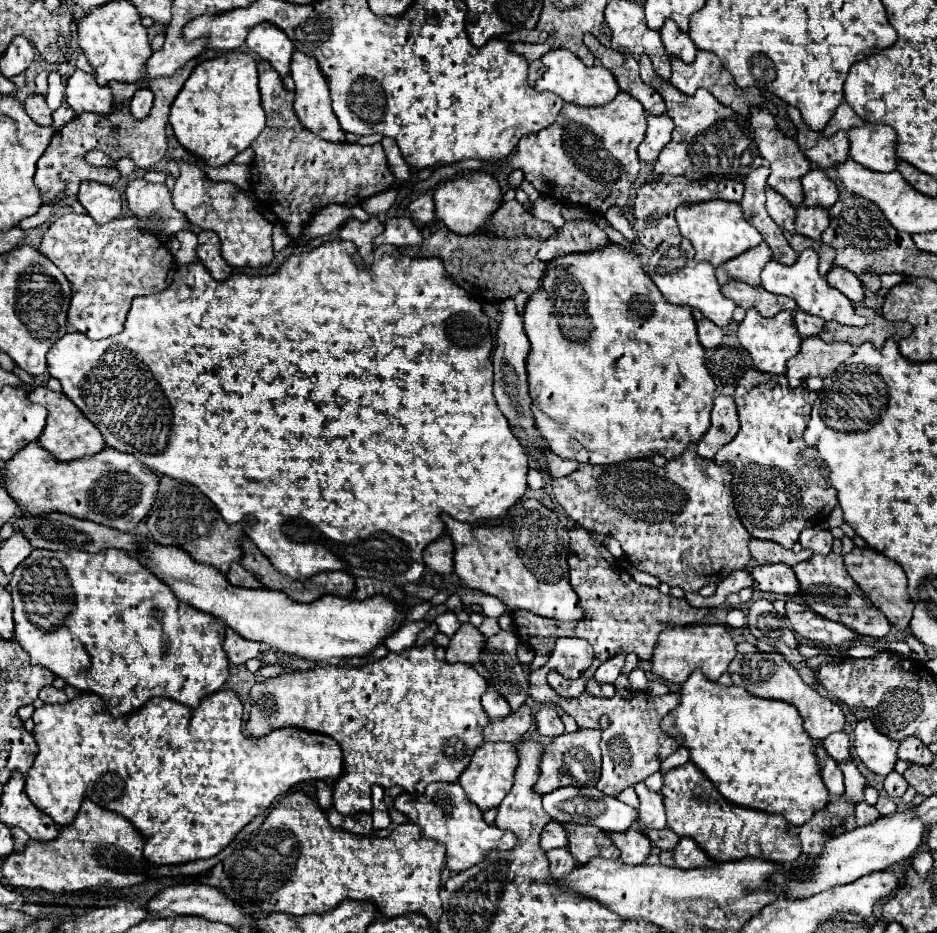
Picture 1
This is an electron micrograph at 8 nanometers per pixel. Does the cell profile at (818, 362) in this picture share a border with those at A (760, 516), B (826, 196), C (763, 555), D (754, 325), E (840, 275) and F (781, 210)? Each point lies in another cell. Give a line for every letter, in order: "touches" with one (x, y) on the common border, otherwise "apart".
A: touches (790, 385)
B: apart
C: apart
D: touches (793, 356)
E: apart
F: apart

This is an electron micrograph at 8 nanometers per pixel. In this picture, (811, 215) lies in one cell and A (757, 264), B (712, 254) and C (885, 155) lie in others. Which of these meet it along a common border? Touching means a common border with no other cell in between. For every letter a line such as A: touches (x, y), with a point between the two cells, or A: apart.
A: apart
B: apart
C: apart

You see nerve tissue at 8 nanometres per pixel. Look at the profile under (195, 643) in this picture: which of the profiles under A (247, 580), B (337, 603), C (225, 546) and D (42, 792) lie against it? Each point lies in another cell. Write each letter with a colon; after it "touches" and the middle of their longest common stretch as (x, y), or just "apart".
A: apart
B: touches (176, 595)
C: apart
D: touches (166, 698)

